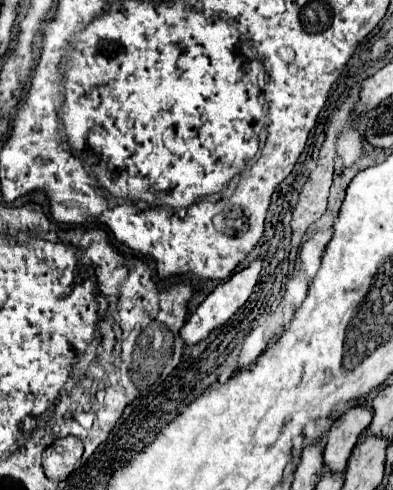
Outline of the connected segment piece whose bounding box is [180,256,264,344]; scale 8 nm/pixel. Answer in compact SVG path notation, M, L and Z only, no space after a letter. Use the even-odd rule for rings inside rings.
M258 256L258 258L252 260L246 268L234 272L234 276L230 276L226 282L218 284L218 286L206 296L206 300L194 310L194 314L186 320L186 324L184 324L182 332L180 332L180 336L184 338L186 344L196 344L196 342L200 342L200 340L206 338L214 328L222 326L238 308L242 308L242 306L246 304L246 300L250 298L256 282L258 282L258 274L260 274L260 268L262 268L262 260L264 260L264 256Z

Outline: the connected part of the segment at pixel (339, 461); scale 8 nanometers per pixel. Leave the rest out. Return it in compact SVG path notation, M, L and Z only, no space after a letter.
M352 408L332 424L328 432L328 442L324 446L324 466L328 472L336 474L344 472L350 452L358 442L358 436L366 430L370 420L372 420L370 410Z

